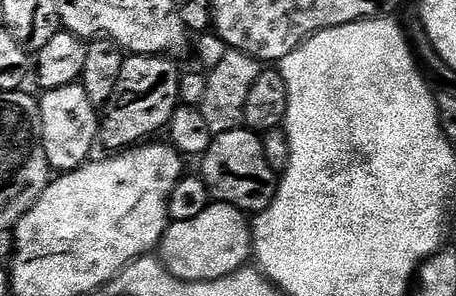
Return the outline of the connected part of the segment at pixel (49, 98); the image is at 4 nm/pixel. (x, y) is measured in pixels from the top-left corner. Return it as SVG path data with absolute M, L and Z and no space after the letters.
M77 84L62 86L61 92L46 91L42 97L39 102L39 122L43 125L43 150L47 153L47 162L55 172L77 170L92 157L91 149L97 146L101 118L98 113L95 115L96 103L93 100L85 100L85 96L77 96Z

